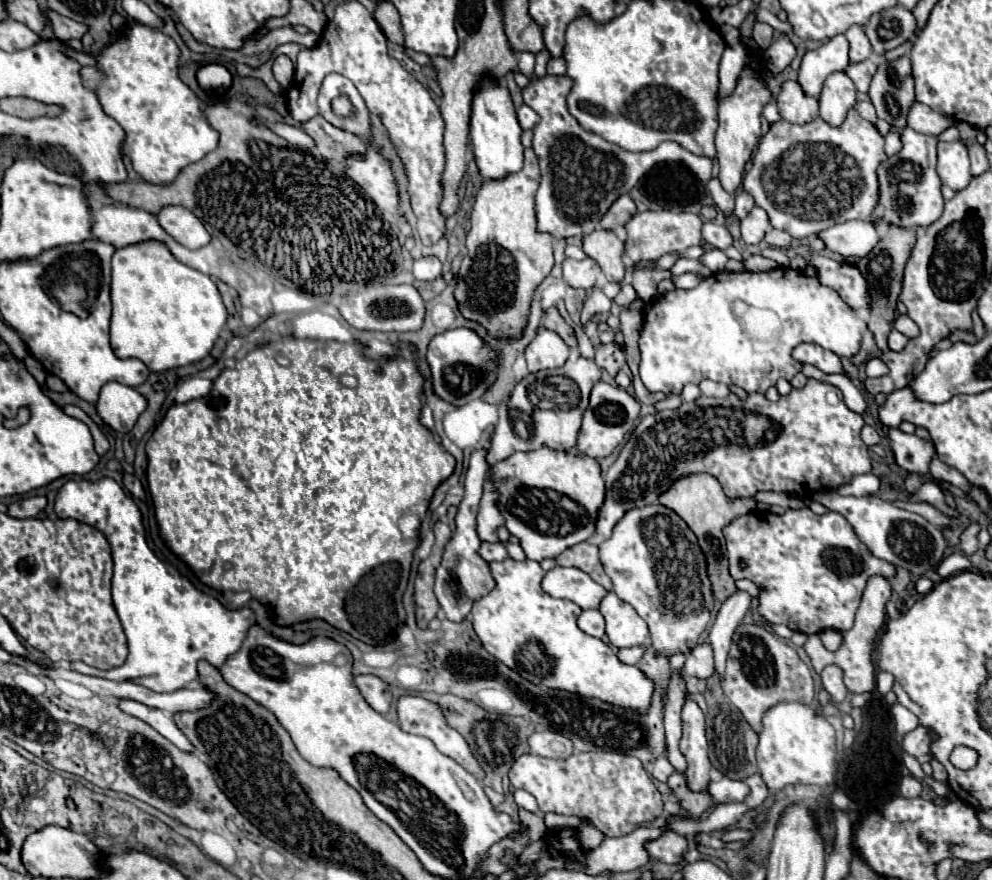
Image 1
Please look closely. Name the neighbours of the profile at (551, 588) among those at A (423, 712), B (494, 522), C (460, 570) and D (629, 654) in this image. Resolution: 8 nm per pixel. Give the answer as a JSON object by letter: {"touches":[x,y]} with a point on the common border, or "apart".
{"A":"apart","B":"apart","C":"apart","D":"apart"}

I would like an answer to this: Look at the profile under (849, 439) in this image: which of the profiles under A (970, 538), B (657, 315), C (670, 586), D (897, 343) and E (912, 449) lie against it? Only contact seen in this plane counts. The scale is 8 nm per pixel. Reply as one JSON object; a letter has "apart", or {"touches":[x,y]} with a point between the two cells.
{"A":"apart","B":{"touches":[756,392]},"C":{"touches":[624,515]},"D":"apart","E":"apart"}

